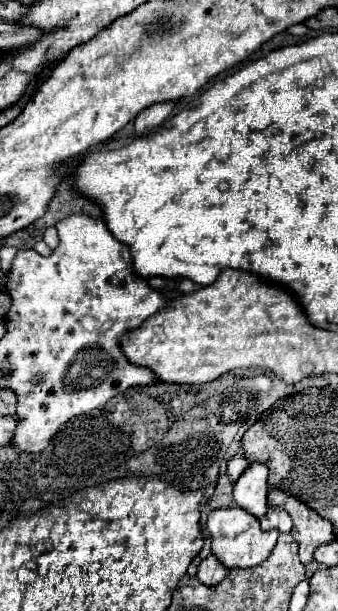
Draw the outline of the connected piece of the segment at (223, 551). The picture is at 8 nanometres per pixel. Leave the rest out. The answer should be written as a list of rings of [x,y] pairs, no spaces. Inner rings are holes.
[[[231,506],[231,508],[221,508],[213,510],[207,518],[207,532],[211,536],[211,550],[213,556],[227,568],[227,570],[247,570],[253,566],[259,566],[269,558],[277,544],[279,532],[263,532],[259,528],[259,520],[255,516],[249,516],[249,512]]]

